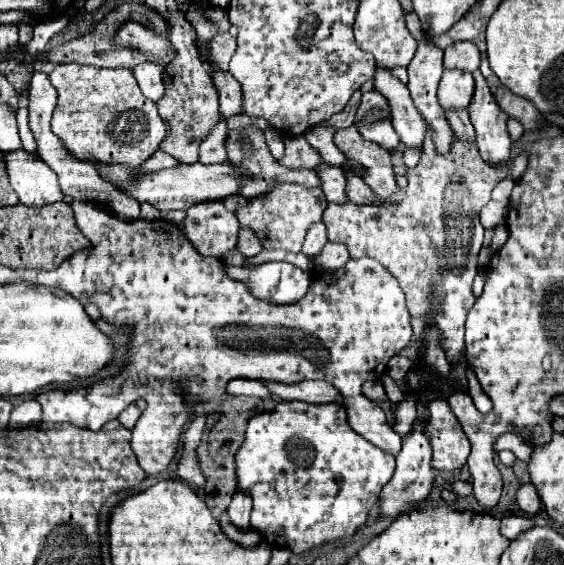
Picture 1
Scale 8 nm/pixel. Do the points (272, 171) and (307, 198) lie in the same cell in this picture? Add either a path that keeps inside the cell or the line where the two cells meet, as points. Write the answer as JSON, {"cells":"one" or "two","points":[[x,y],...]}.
{"cells":"two","points":[[247,198],[262,196],[264,193],[266,193],[266,191],[268,191],[270,187],[276,186],[278,183],[297,183],[298,185],[308,187]]}

